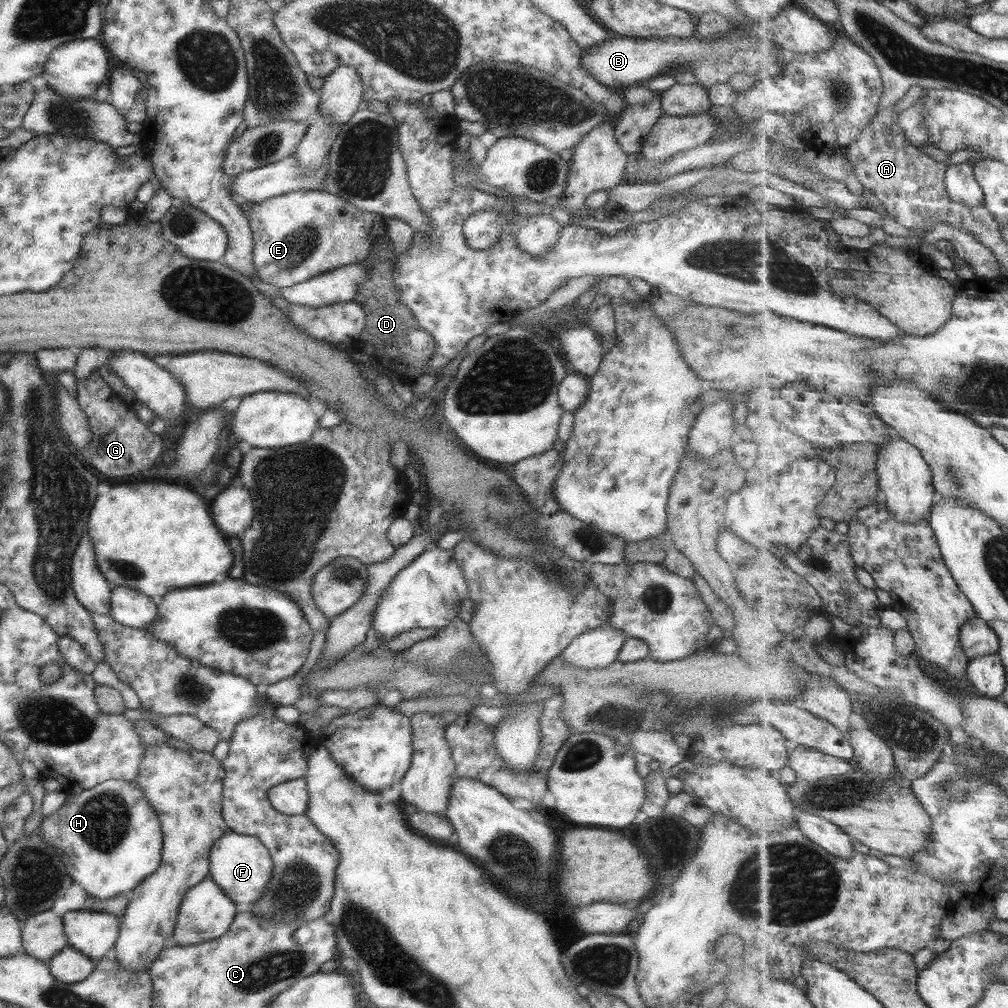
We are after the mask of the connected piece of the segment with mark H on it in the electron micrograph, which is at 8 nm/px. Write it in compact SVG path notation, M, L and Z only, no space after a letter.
M107 780L79 794L68 793L59 810L43 816L39 822L39 837L56 850L64 872L88 896L97 900L113 899L120 892L133 890L158 867L162 847L161 829L149 803L143 799L137 783Z

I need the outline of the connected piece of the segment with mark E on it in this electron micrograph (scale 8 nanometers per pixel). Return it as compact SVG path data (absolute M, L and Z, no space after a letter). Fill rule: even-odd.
M297 189L258 203L239 202L252 232L252 263L255 276L265 284L288 288L308 278L364 260L373 239L384 234L383 216L363 212L341 197L323 191Z

